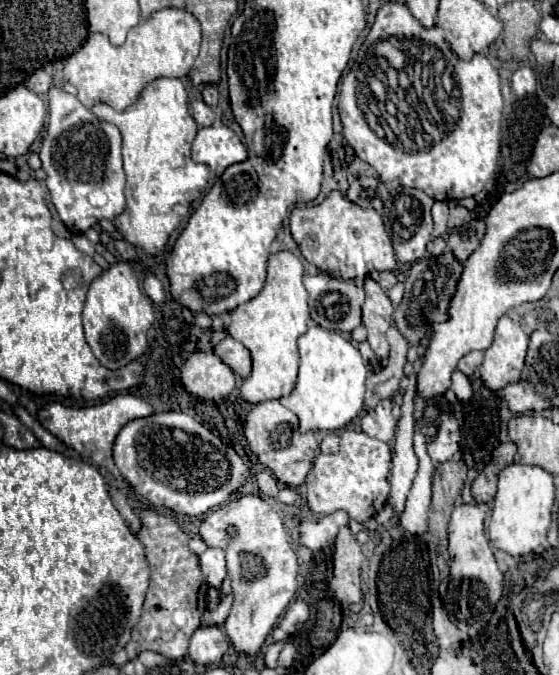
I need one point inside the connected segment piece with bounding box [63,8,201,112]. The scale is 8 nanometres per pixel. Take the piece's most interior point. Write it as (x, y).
(165, 46)

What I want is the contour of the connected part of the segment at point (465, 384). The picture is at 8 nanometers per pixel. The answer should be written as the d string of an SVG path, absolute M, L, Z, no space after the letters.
M455 370L455 374L453 374L451 390L457 394L457 398L459 398L459 400L469 400L469 398L471 398L471 394L473 394L471 384L469 384L469 380L467 380L467 376L465 376L465 374L461 374L459 370Z

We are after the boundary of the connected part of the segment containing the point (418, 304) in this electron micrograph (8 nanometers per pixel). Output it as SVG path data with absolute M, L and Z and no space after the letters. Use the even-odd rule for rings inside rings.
M445 250L441 256L429 256L413 264L405 280L403 304L393 314L399 332L409 340L409 344L419 344L429 334L431 324L447 320L447 306L455 292L459 276L461 276L461 264L449 250Z

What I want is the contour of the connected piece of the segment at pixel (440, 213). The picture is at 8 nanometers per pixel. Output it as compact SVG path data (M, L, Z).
M435 202L433 204L433 222L435 222L433 238L441 238L447 234L447 216L449 216L447 202Z

